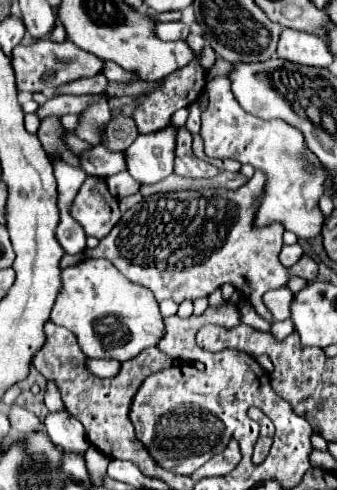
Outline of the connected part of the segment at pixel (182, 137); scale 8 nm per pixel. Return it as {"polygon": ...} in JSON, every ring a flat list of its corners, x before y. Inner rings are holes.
{"polygon":[[187,128,177,130,177,148,175,148,175,174,185,178,213,178,219,174,219,168,209,162,195,158,191,150,191,134]]}

